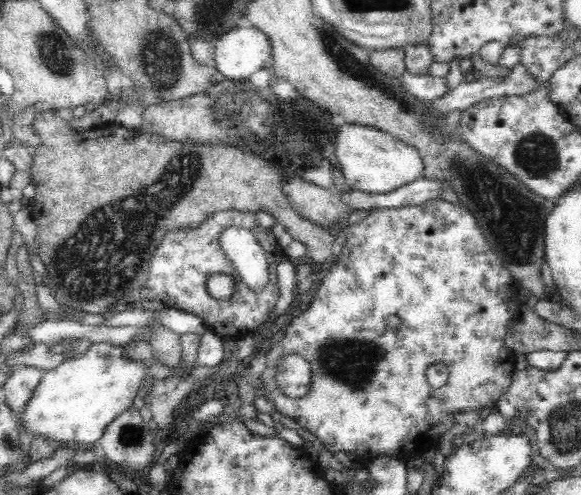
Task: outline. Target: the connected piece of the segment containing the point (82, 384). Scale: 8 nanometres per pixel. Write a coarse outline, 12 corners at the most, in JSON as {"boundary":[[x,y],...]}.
{"boundary":[[92,343],[43,372],[19,427],[97,444],[145,361]]}

